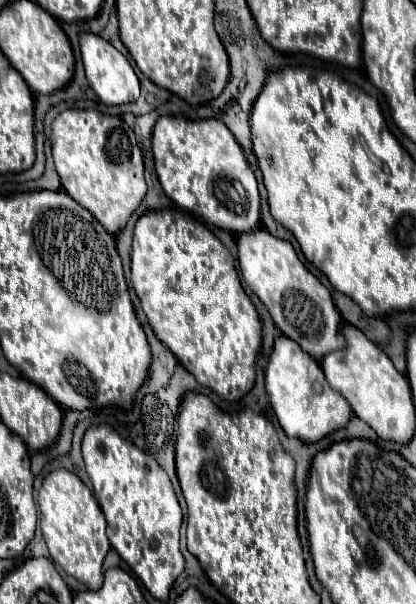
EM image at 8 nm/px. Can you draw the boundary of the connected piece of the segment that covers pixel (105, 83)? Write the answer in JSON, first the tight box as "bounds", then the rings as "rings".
{"bounds":[79,32,139,106],"rings":[[[83,32],[79,34],[79,44],[81,44],[81,58],[85,64],[89,86],[95,90],[95,94],[103,104],[115,106],[115,104],[135,102],[139,98],[139,78],[135,76],[135,70],[129,64],[129,60],[111,42],[103,40],[93,32]]]}

